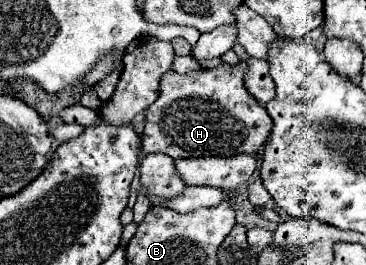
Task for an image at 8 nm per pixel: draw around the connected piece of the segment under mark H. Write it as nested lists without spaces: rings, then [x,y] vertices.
[[[246,62],[220,64],[192,74],[168,72],[160,80],[160,96],[146,108],[146,128],[142,134],[142,152],[162,152],[170,158],[200,156],[254,156],[272,132],[272,118],[254,96],[244,88]]]

